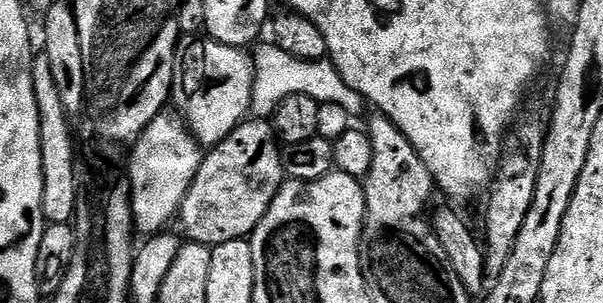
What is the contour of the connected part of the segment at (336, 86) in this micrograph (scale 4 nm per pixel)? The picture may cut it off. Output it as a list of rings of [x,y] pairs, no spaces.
[[[267,43],[257,51],[256,57],[251,58],[252,68],[252,105],[251,112],[261,118],[271,118],[276,108],[290,95],[310,95],[310,99],[319,101],[321,105],[326,103],[338,103],[338,107],[344,110],[354,119],[360,119],[364,112],[369,112],[370,106],[354,87],[342,79],[342,75],[331,60],[303,61],[286,51],[282,51],[274,43]]]

